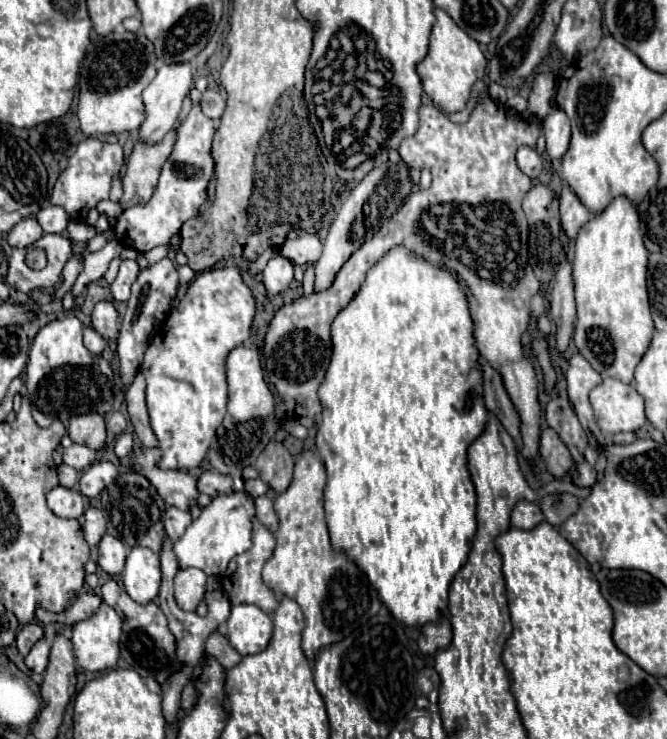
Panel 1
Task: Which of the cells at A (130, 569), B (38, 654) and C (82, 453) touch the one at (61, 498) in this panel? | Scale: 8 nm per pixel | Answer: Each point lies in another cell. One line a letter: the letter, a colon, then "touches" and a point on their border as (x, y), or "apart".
A: apart
B: apart
C: apart

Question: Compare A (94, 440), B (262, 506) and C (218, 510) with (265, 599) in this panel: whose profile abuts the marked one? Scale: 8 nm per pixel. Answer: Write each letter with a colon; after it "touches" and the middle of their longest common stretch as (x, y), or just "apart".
A: apart
B: touches (264, 525)
C: touches (245, 550)

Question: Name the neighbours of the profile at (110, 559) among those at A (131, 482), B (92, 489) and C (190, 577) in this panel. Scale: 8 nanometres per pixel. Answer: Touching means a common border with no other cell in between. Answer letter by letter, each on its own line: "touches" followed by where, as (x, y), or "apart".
A: touches (118, 540)
B: apart
C: apart

